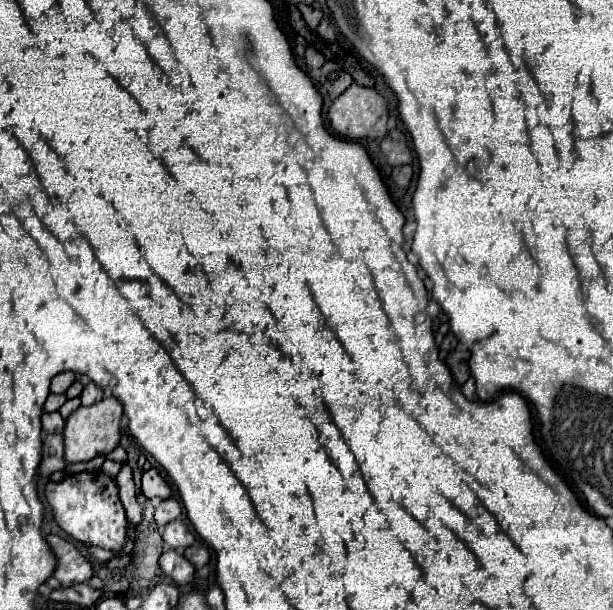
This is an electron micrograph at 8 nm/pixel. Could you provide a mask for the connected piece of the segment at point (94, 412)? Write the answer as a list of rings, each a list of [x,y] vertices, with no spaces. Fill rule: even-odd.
[[[89,383],[81,393],[81,403],[89,407],[81,405],[65,421],[63,439],[65,439],[65,461],[67,463],[91,461],[97,455],[111,453],[119,445],[119,419],[123,415],[121,403],[115,397],[107,397],[103,401],[101,399],[103,399],[103,391],[95,383]]]

